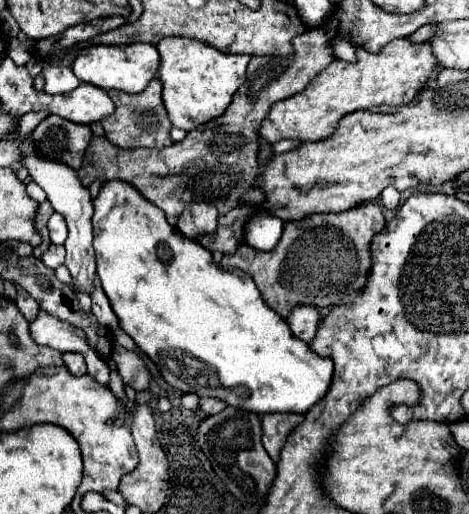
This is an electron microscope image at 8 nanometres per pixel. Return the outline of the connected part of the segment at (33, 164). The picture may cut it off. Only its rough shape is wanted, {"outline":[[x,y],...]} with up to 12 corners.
{"outline":[[20,137],[22,165],[68,225],[76,291],[94,287],[92,199],[76,171]]}

